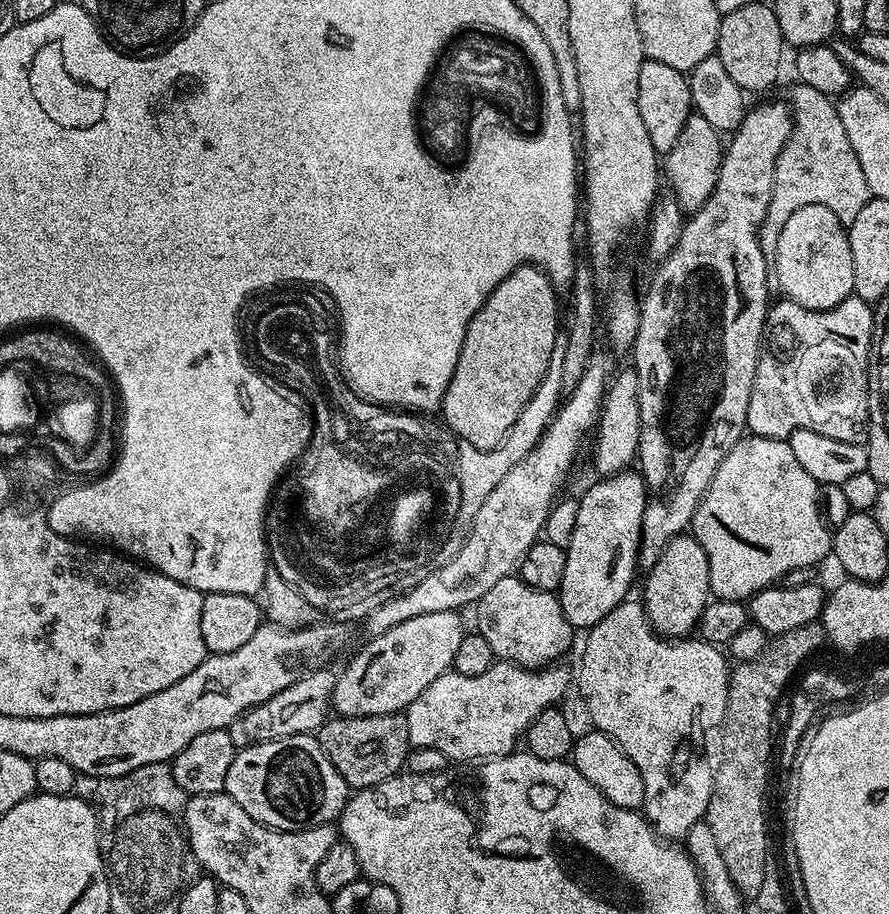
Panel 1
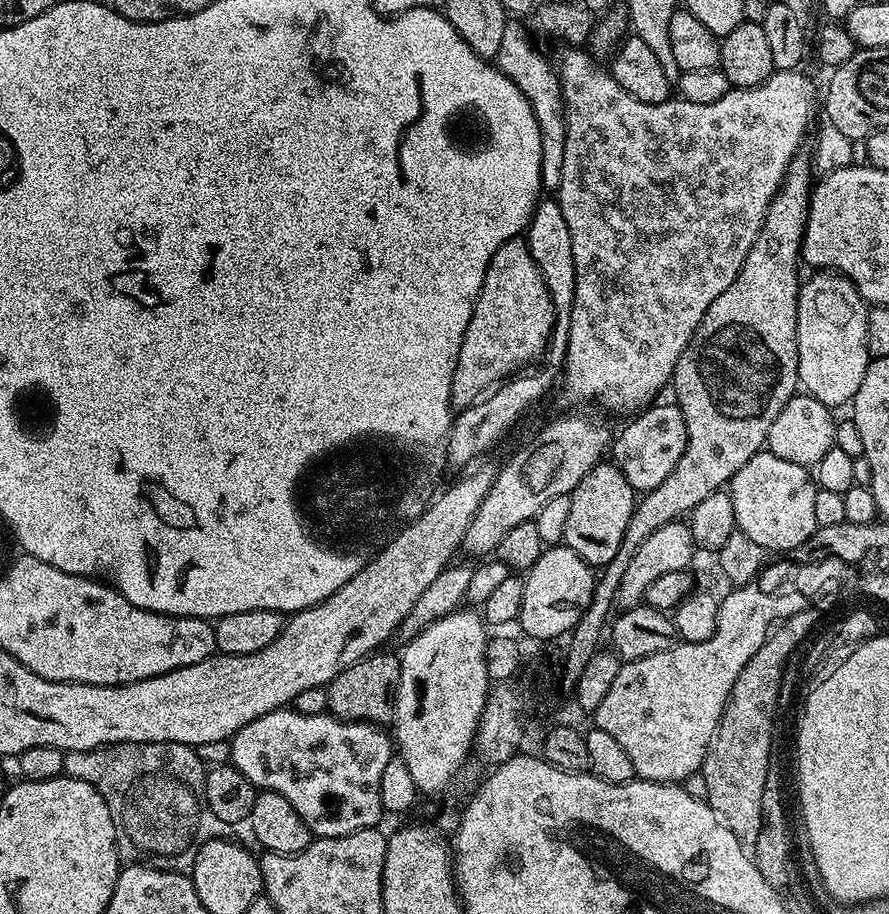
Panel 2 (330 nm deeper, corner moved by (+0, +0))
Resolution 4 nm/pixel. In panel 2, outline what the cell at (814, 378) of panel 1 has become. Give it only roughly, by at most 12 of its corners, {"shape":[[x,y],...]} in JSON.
{"shape":[[653,403],[610,444],[633,492],[656,489],[686,450],[675,403]]}

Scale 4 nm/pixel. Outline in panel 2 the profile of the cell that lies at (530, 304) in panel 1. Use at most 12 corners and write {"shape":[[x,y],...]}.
{"shape":[[527,241],[494,254],[455,411],[544,355],[556,311]]}

